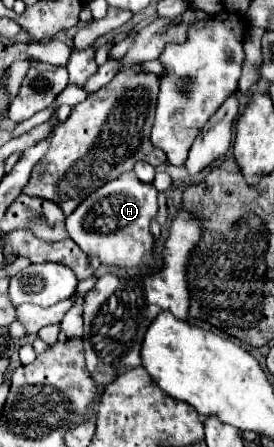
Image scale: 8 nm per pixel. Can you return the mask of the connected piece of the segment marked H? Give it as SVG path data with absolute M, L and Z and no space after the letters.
M125 172L113 182L101 186L87 196L71 216L67 216L67 232L85 254L97 254L101 264L135 268L153 260L153 236L149 224L157 214L157 190L153 184L141 182L135 172Z

